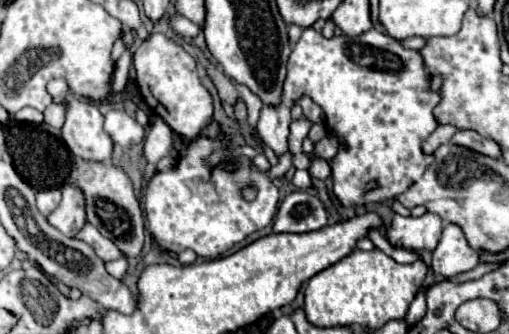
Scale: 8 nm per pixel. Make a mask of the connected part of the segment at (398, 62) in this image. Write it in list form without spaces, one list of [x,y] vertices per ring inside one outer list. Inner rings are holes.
[[[306,28],[300,36],[300,40],[294,44],[292,48],[292,54],[288,58],[288,76],[284,80],[284,98],[290,100],[290,102],[298,102],[302,96],[308,96],[312,98],[326,114],[326,126],[330,132],[334,132],[340,140],[346,142],[346,150],[340,150],[338,156],[332,160],[332,176],[334,176],[334,194],[336,198],[342,202],[342,206],[362,206],[366,202],[380,202],[380,200],[394,200],[400,196],[400,192],[404,192],[408,188],[408,184],[412,184],[412,180],[418,180],[424,170],[428,168],[428,164],[432,164],[432,156],[424,156],[422,154],[422,140],[428,138],[428,134],[438,126],[434,116],[432,116],[432,108],[440,102],[440,94],[436,92],[430,92],[428,90],[430,82],[428,82],[428,76],[424,76],[424,64],[420,64],[420,52],[418,50],[408,50],[408,48],[402,48],[398,40],[390,38],[386,32],[378,30],[378,28],[370,28],[366,32],[362,32],[360,36],[346,36],[346,34],[340,34],[340,36],[332,36],[332,38],[324,38],[322,32],[314,30],[314,28]],[[370,180],[376,180],[378,182],[378,188],[372,190],[372,192],[366,192],[364,186],[370,182]]]

